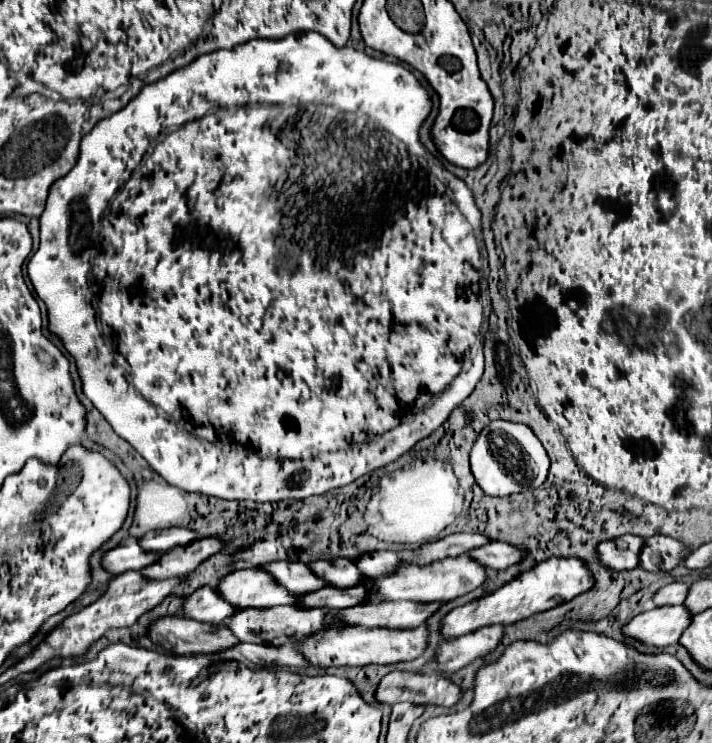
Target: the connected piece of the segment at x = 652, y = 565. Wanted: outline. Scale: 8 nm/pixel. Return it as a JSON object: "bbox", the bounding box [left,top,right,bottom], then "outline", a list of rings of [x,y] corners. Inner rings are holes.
{"bbox":[640,536,688,572],"outline":[[[650,536],[644,538],[644,548],[640,550],[640,568],[648,572],[668,572],[680,564],[688,554],[688,548],[668,536]]]}

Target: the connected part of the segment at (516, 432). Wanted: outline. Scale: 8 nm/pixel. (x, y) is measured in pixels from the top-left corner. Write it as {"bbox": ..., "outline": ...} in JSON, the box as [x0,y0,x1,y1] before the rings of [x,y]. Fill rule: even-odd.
{"bbox":[470,420,548,496],"outline":[[[494,420],[488,424],[488,428],[476,436],[470,452],[472,476],[476,478],[476,484],[490,496],[510,496],[528,488],[540,488],[546,480],[548,468],[548,454],[536,434],[528,426],[510,420]]]}

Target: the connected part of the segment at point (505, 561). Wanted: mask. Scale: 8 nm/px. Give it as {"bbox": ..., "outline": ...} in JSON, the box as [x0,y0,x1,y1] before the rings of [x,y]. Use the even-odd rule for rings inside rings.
{"bbox":[468,542,524,570],"outline":[[[488,542],[480,548],[472,548],[468,556],[472,560],[478,560],[478,564],[488,570],[504,570],[512,564],[518,564],[524,558],[524,550],[518,550],[504,542]]]}

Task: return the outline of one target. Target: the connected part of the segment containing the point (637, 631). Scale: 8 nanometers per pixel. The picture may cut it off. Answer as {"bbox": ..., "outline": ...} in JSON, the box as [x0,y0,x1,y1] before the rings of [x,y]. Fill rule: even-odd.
{"bbox":[622,606,692,648],"outline":[[[658,606],[648,612],[634,616],[622,630],[626,636],[636,638],[644,644],[664,648],[676,644],[682,632],[690,626],[692,614],[680,606]]]}

